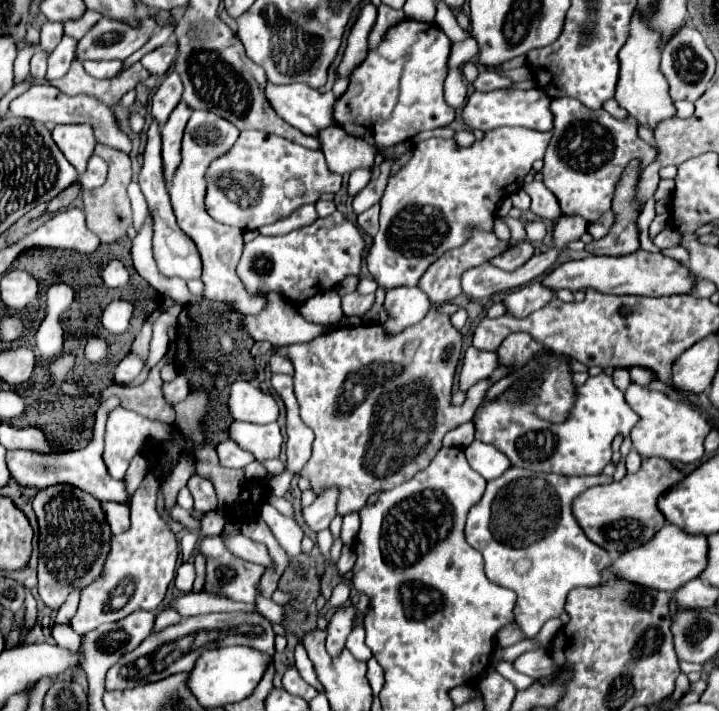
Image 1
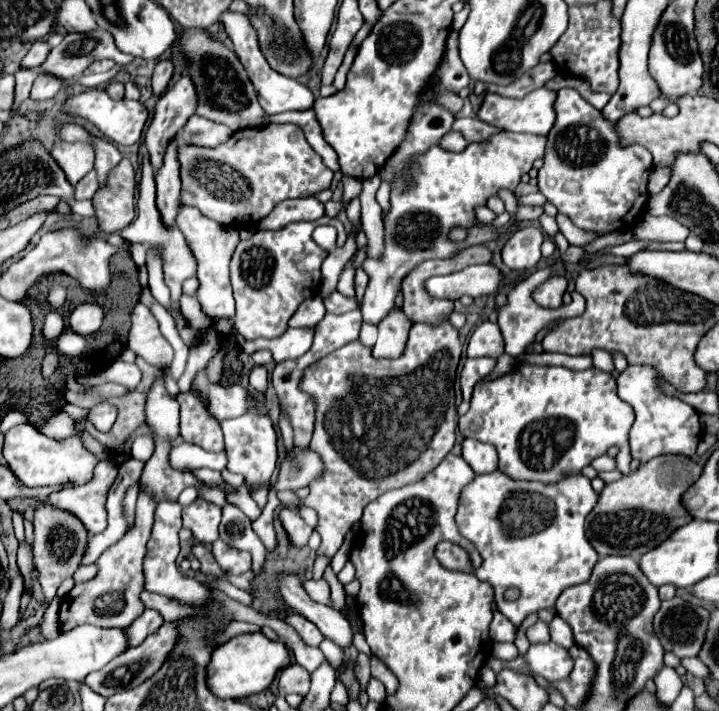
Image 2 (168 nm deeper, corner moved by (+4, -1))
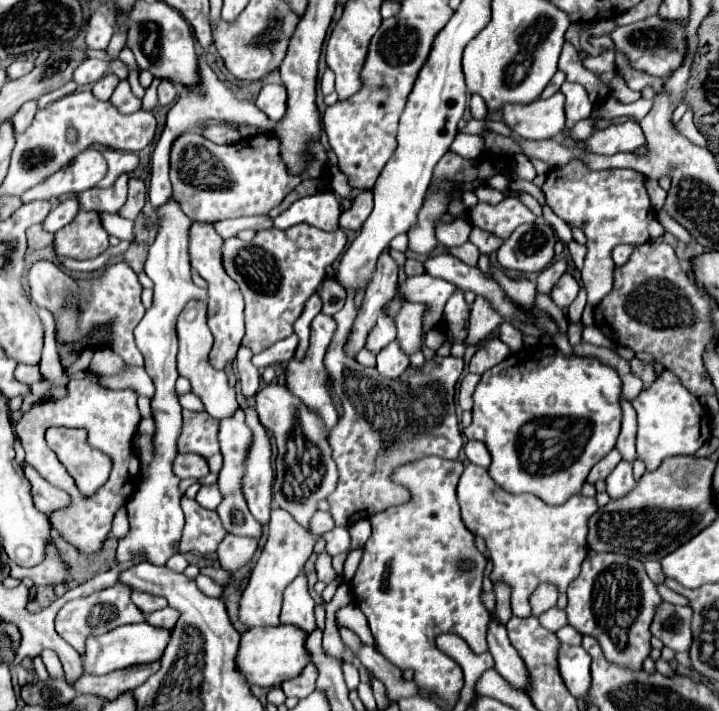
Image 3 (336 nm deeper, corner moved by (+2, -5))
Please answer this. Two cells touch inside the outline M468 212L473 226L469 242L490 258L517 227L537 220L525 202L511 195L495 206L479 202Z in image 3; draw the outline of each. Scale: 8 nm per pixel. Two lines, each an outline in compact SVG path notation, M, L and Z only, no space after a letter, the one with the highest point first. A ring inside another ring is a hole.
M511 195L495 206L479 202L468 212L472 226L493 233L503 240L508 239L520 225L537 220L525 202Z
M475 226L472 227L472 231L470 232L470 237L468 237L468 239L470 239L469 242L471 242L473 245L476 245L481 254L490 258L496 254L498 248L500 248L504 242L501 237L499 238L493 233L489 233Z

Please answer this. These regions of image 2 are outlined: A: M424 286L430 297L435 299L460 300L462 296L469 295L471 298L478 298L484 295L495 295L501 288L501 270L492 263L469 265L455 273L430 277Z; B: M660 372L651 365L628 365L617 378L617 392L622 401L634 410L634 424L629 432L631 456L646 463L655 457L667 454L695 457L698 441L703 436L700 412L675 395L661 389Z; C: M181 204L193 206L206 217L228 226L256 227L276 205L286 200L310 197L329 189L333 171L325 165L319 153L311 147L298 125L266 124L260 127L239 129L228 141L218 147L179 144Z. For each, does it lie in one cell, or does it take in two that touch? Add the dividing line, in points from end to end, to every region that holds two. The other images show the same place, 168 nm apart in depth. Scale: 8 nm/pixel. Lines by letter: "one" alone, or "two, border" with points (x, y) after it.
A: one
B: one
C: one

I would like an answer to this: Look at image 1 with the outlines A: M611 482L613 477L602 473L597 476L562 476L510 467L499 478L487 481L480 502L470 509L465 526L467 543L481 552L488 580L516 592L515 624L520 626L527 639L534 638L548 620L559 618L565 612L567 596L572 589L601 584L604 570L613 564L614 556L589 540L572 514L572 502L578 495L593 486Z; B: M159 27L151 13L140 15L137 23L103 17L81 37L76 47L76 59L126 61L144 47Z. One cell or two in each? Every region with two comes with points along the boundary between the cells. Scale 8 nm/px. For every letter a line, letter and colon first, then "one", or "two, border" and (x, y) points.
A: one
B: one

